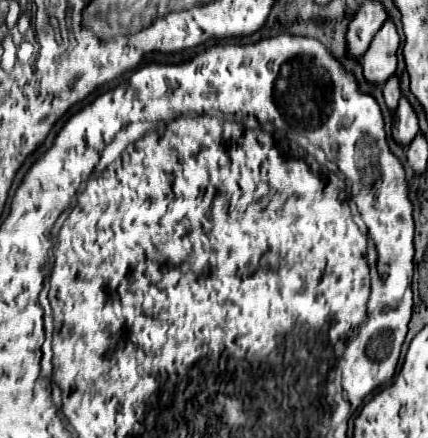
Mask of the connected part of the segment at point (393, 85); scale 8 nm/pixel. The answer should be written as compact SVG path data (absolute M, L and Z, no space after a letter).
M391 76L391 80L385 84L383 98L385 98L385 104L387 104L389 110L395 110L397 108L397 102L399 102L401 94L399 94L399 80L395 76Z

